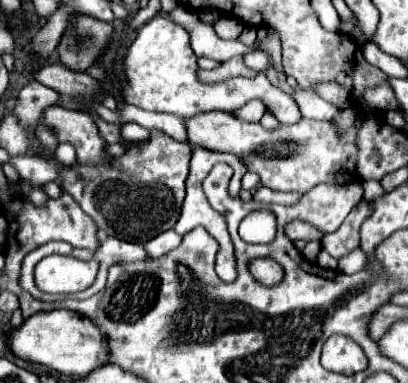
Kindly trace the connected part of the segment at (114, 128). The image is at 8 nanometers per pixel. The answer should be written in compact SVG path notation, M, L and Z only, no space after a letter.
M93 117L97 127L99 127L99 135L107 141L107 143L119 143L121 137L119 137L119 125L111 125L111 123L105 123L103 119L99 117Z

